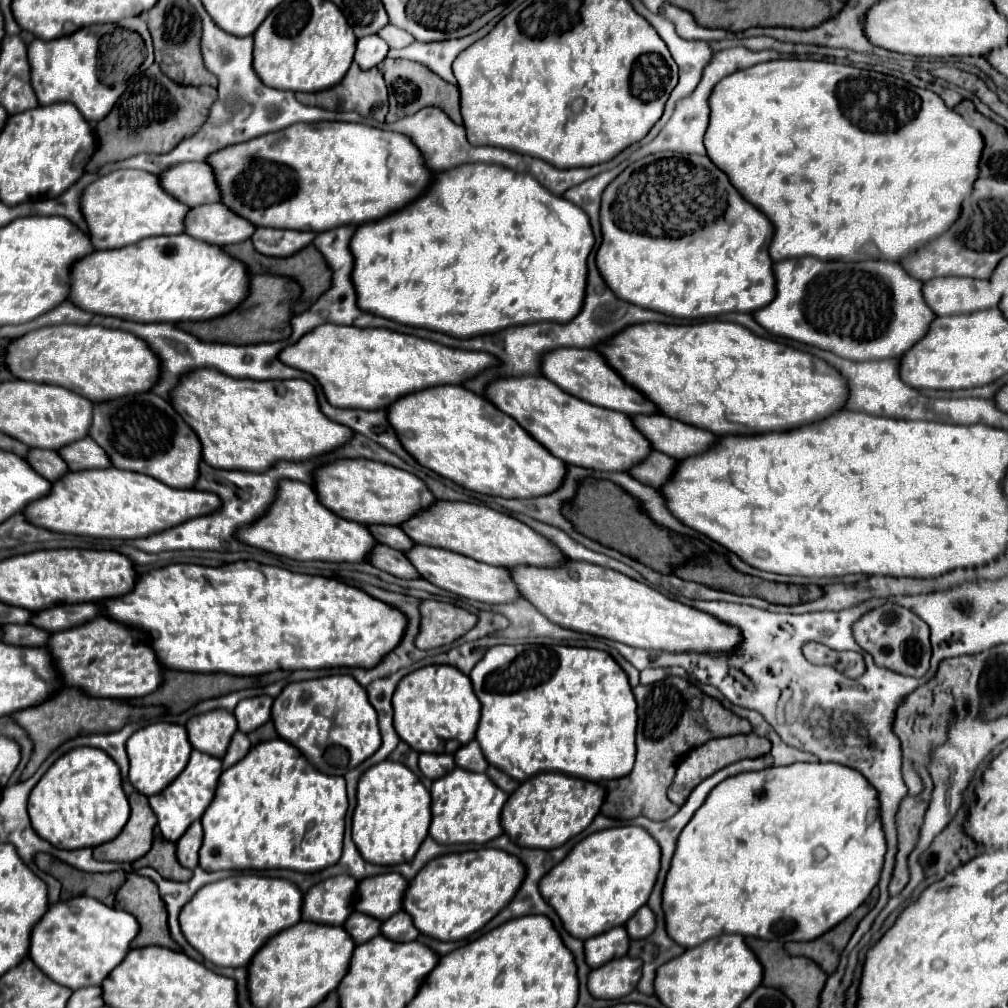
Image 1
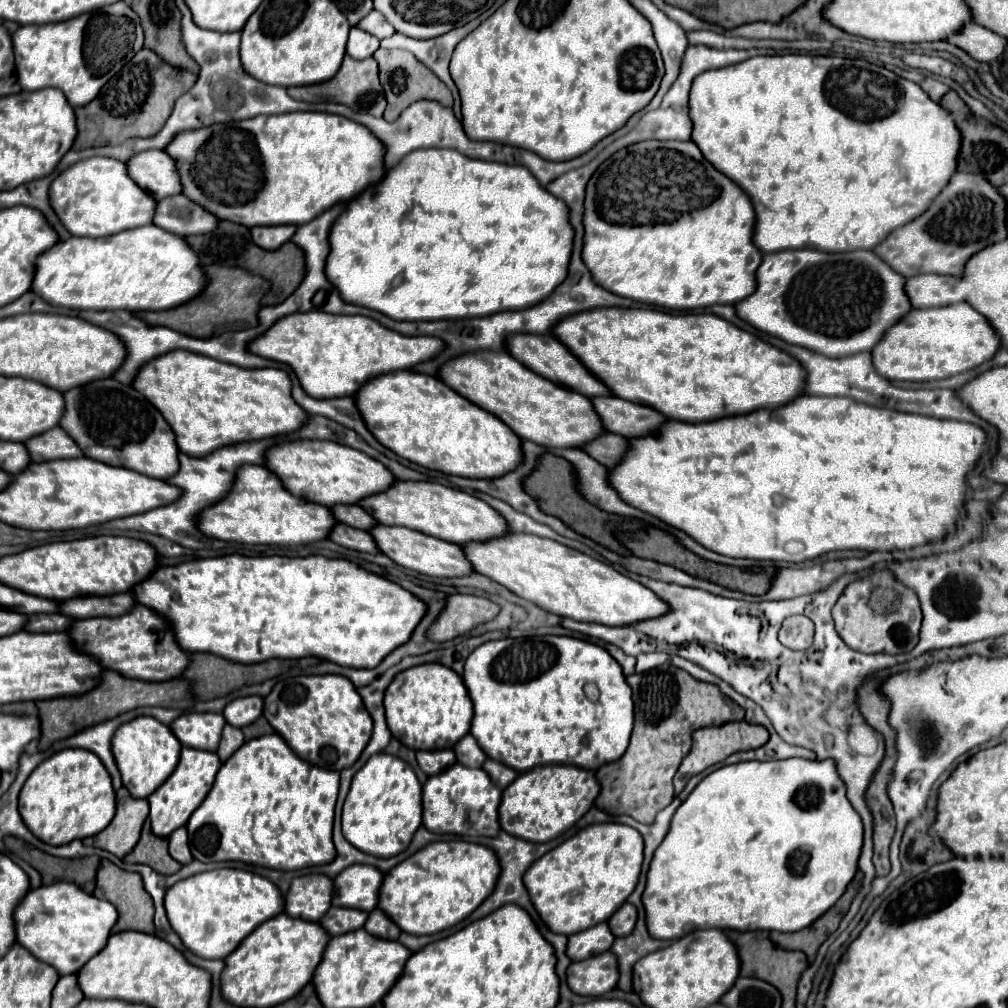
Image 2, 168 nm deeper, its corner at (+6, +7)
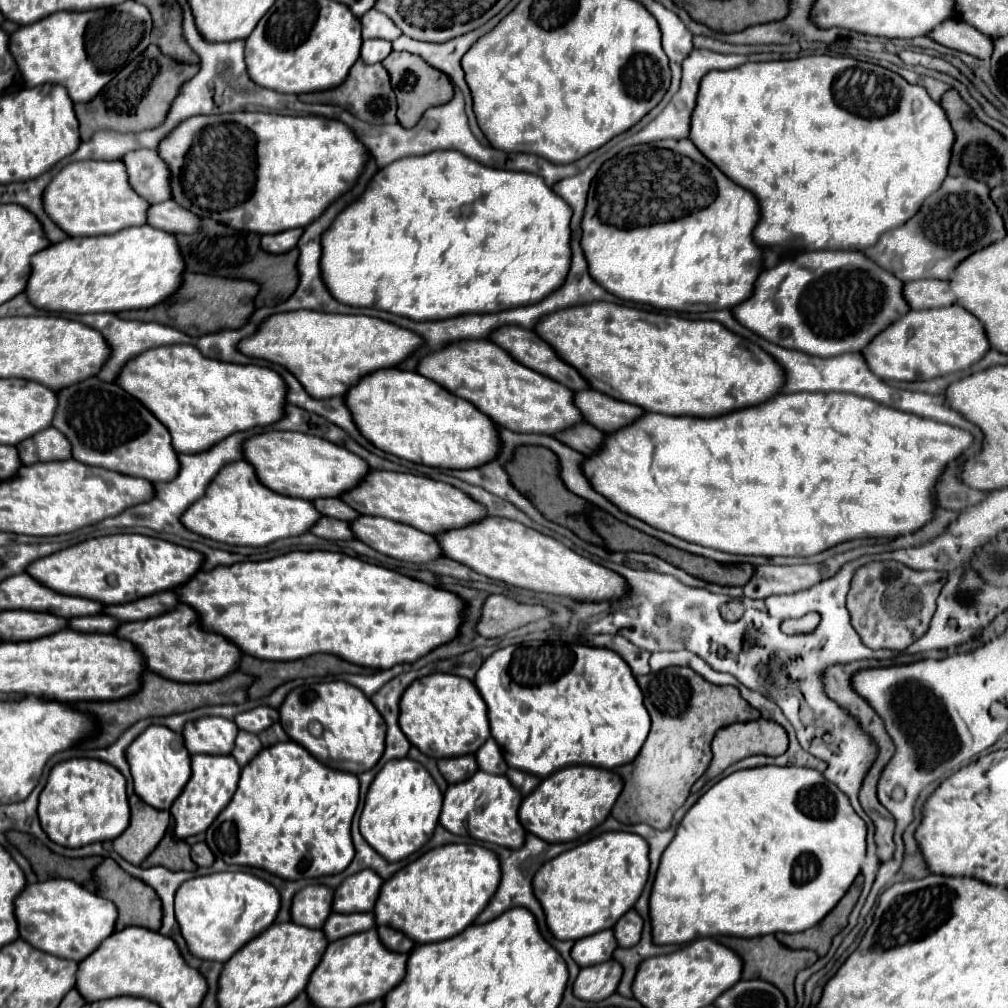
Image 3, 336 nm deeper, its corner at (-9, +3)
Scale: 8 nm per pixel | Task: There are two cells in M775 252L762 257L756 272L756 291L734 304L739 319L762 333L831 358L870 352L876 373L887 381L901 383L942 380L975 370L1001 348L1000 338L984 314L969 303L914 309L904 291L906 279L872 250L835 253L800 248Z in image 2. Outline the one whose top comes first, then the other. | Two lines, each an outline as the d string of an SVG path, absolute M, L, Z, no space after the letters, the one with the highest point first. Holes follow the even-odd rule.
M811 248L766 253L756 272L756 291L734 304L742 321L791 345L808 348L831 358L870 352L894 323L912 309L904 291L906 279L884 263L872 250L842 253Z
M953 303L941 307L912 307L904 318L885 331L870 353L878 375L887 381L904 383L942 380L975 370L1000 348L1000 338L984 314L969 303Z

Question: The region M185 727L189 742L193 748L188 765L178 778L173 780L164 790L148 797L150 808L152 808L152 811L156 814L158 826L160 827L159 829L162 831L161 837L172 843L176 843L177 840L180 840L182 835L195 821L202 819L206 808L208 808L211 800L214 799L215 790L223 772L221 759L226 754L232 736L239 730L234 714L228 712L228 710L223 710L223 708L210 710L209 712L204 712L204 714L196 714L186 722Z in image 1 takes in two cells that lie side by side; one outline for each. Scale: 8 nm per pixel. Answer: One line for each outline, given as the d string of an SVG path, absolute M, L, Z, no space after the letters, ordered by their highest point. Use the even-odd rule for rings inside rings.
M223 708L196 714L186 722L185 727L193 749L221 759L232 736L239 730L234 714Z
M196 749L192 750L188 765L178 778L158 794L148 797L150 808L156 814L159 829L162 831L161 837L169 842L176 843L195 821L202 819L206 808L214 799L222 772L221 758L204 754Z

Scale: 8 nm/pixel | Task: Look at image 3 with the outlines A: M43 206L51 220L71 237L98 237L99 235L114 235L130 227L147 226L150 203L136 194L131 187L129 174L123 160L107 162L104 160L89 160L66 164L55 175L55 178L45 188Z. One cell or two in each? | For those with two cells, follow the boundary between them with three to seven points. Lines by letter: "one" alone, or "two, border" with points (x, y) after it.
A: one

